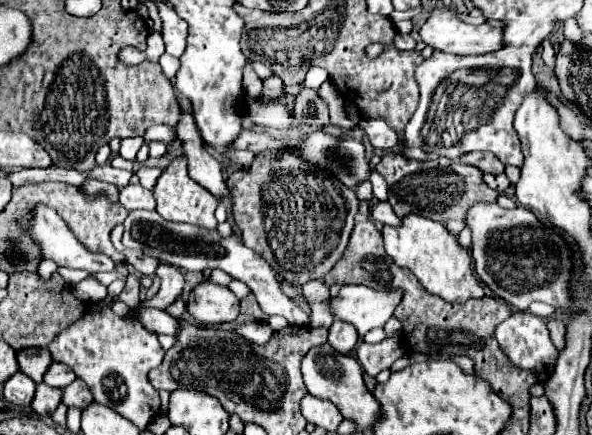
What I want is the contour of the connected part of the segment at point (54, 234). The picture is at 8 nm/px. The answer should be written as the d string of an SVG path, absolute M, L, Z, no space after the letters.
M36 204L30 212L30 218L24 218L20 216L16 220L16 224L20 226L22 232L26 232L40 248L40 256L42 260L50 258L54 260L58 266L66 266L66 268L78 268L78 270L86 270L88 274L94 274L94 272L106 272L106 270L114 270L114 262L112 258L108 258L106 254L94 254L90 252L74 234L72 230L68 228L68 224L58 216L58 212L54 208L48 208L44 204Z

